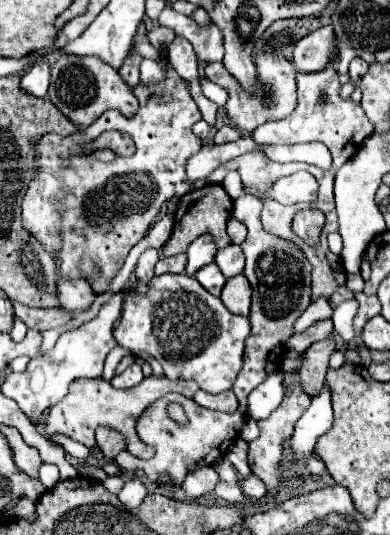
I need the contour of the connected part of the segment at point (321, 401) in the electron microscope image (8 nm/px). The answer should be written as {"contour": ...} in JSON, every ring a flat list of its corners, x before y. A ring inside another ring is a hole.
{"contour":[[324,384,320,394,312,398,310,408,296,422,296,430,290,440,296,460,302,458,306,452,314,450,316,438,328,432,330,428,332,428,332,398,328,386]]}

